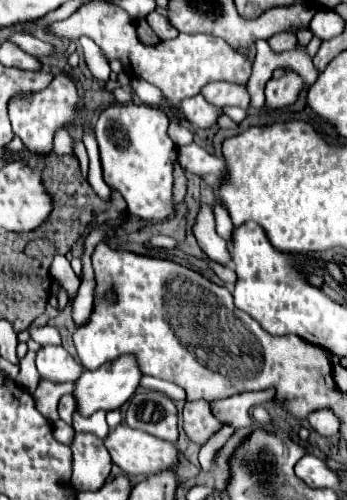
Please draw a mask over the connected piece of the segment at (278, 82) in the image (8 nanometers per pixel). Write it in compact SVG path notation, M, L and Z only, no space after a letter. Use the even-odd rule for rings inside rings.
M285 69L283 77L268 81L266 85L266 107L278 109L293 104L302 89L304 81L298 73Z

